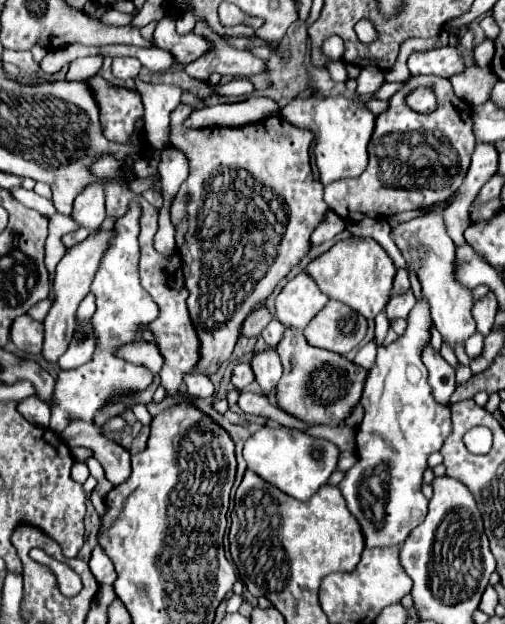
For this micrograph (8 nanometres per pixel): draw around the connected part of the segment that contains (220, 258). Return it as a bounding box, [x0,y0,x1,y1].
[171,105,329,375]

